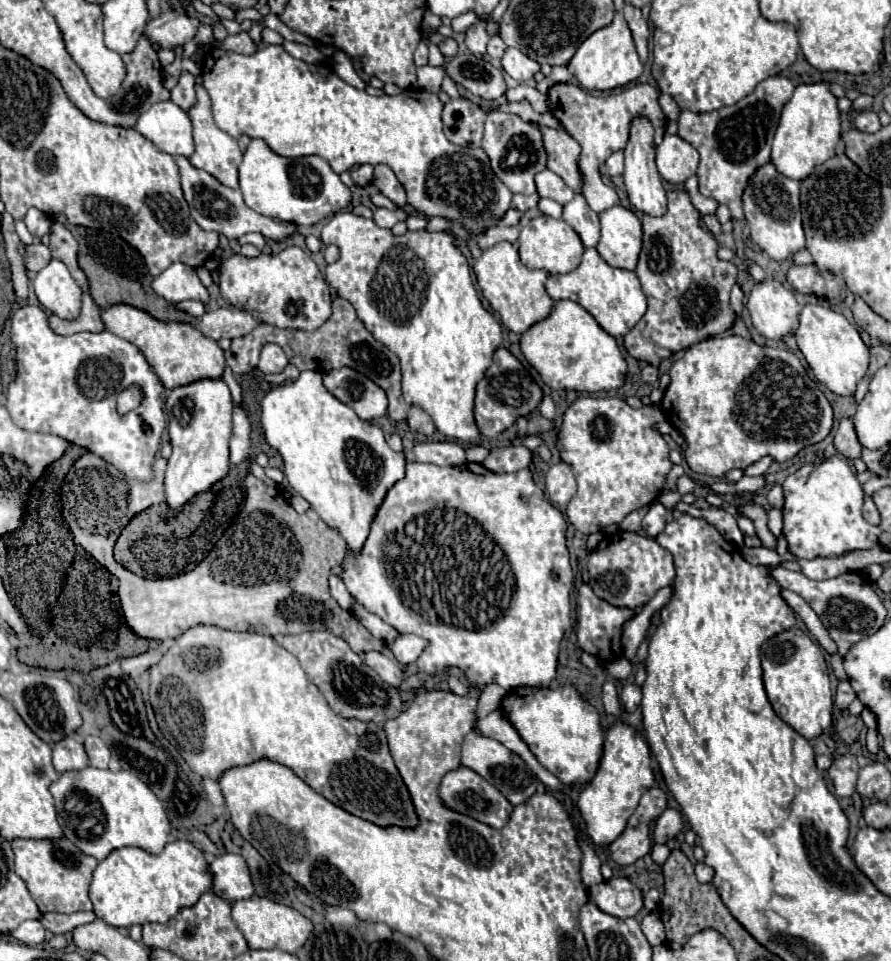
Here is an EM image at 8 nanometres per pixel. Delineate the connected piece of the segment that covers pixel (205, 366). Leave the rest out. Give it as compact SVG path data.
M126 303L106 307L102 311L102 323L110 333L134 343L144 353L146 361L152 365L166 389L174 389L206 377L220 377L226 367L224 351L220 345L214 339L208 339L190 323L164 323Z

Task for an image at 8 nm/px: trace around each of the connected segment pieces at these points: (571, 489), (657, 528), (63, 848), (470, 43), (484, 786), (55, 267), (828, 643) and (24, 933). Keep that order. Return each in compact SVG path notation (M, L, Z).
M556 463L546 473L546 491L554 505L566 505L576 493L576 477L568 463Z
M660 501L652 503L646 517L642 519L642 529L650 535L650 537L656 537L666 525L666 509L662 507Z
M14 839L12 849L16 853L16 873L26 883L32 899L36 901L42 913L74 913L74 911L92 911L92 901L88 897L92 871L98 861L90 855L84 855L68 839Z
M480 19L476 21L468 31L466 31L466 47L470 49L470 53L480 55L486 53L486 45L488 45L488 31L486 31L486 23Z
M458 767L456 771L450 771L444 775L442 785L440 785L440 797L450 809L470 815L496 829L502 829L508 823L508 817L514 809L512 803L508 803L508 799L496 787L492 787L486 779L482 779L478 773L474 773L472 769L466 769L466 767Z
M50 259L50 263L36 273L34 291L44 309L64 319L78 317L82 303L80 285L72 279L68 267L64 267L58 259Z
M784 589L784 591L782 591L782 597L784 597L784 601L800 615L800 619L806 623L808 631L818 639L818 643L820 643L828 653L834 653L834 651L836 651L836 643L832 641L832 637L828 635L828 631L826 631L824 625L820 623L818 615L812 611L812 607L810 607L800 595L796 595L794 591Z
M30 919L30 921L20 923L12 931L4 931L4 935L6 937L14 937L14 939L18 939L24 945L42 945L46 929L42 927L42 923L38 919Z

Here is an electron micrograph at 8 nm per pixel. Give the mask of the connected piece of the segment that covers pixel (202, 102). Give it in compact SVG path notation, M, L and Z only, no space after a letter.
M196 83L196 103L188 109L188 117L190 117L192 125L194 125L194 143L196 143L196 151L190 157L190 163L194 167L204 169L210 175L214 175L222 185L232 187L232 189L238 189L238 165L240 165L242 153L238 149L236 139L232 139L228 133L220 131L214 125L212 111L210 111L210 97L208 97L206 89L202 85L198 85L198 83Z

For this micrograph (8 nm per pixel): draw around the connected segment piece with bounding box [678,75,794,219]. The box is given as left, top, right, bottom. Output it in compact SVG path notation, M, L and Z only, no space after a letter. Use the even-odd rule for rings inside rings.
M776 75L764 79L750 95L740 99L736 105L722 107L710 113L682 111L678 119L678 135L688 141L700 153L698 181L700 193L716 199L720 205L728 205L732 219L742 219L742 191L750 175L770 161L770 145L778 127L780 111L792 97L794 85L790 79Z

